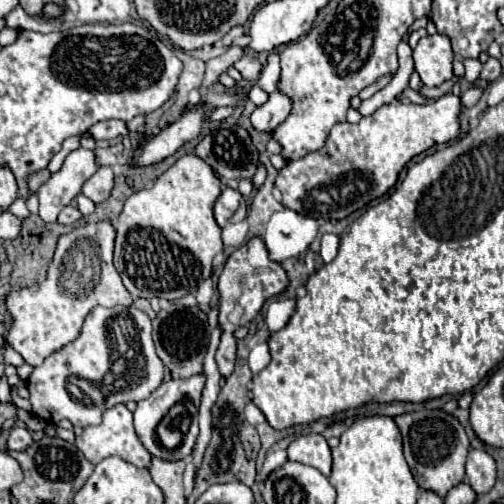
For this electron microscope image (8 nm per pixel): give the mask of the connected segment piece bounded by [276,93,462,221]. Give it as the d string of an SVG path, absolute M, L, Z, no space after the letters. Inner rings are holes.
M446 93L440 99L424 103L424 105L402 103L402 101L388 103L384 107L380 107L376 113L372 113L370 117L362 117L356 125L350 125L350 123L334 125L322 149L312 151L310 155L304 155L302 159L288 161L286 167L278 173L276 189L282 195L282 203L288 209L294 209L302 215L310 215L316 219L328 221L328 219L334 219L334 195L336 195L336 219L348 217L352 211L368 205L368 201L382 197L388 189L392 189L400 171L412 157L424 153L432 145L448 143L450 139L456 139L460 133L460 113L462 113L460 97ZM360 183L366 183L364 193L360 193L360 189L358 189Z

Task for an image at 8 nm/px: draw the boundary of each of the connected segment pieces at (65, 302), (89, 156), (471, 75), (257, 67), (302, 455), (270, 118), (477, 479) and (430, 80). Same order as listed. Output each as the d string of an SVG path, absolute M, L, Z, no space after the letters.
M110 219L88 223L60 235L48 275L38 289L18 289L6 295L10 329L4 339L24 357L28 365L38 367L48 355L72 343L80 333L82 321L96 305L130 307L134 303L112 263L114 237L116 229Z
M76 149L72 151L60 171L52 173L50 179L38 189L40 199L40 211L38 215L46 223L56 223L58 213L70 205L70 201L80 193L86 179L90 179L96 173L98 165L94 159L94 153L88 149Z
M464 59L464 67L466 67L466 81L474 83L482 71L482 63L478 59Z
M244 55L240 61L236 61L236 65L234 65L240 73L242 73L242 77L246 79L246 81L250 81L250 83L256 83L256 79L260 77L260 73L262 73L262 63L258 61L258 55Z
M308 433L296 437L288 445L288 461L316 467L326 477L330 475L330 467L332 467L330 447L320 433Z
M274 91L270 99L252 113L250 119L258 131L274 131L290 115L290 109L290 97L282 95L282 91Z
M470 449L466 481L476 493L488 493L496 481L496 461L484 449Z
M426 35L414 49L414 65L426 87L438 87L450 81L452 75L452 49L448 35Z

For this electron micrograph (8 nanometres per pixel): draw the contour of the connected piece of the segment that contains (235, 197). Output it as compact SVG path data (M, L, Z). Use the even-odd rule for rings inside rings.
M224 189L222 193L220 193L220 197L216 199L216 203L214 203L214 219L216 219L216 223L220 225L220 227L226 227L228 225L228 219L236 213L236 209L240 207L240 203L242 203L242 195L236 191L236 189Z

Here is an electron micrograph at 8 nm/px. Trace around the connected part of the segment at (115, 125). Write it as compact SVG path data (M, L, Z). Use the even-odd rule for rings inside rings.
M110 119L110 121L100 121L96 123L94 127L90 127L88 135L94 139L94 141L100 141L100 139L112 139L116 135L126 135L126 127L124 127L124 121L118 121L118 119Z

